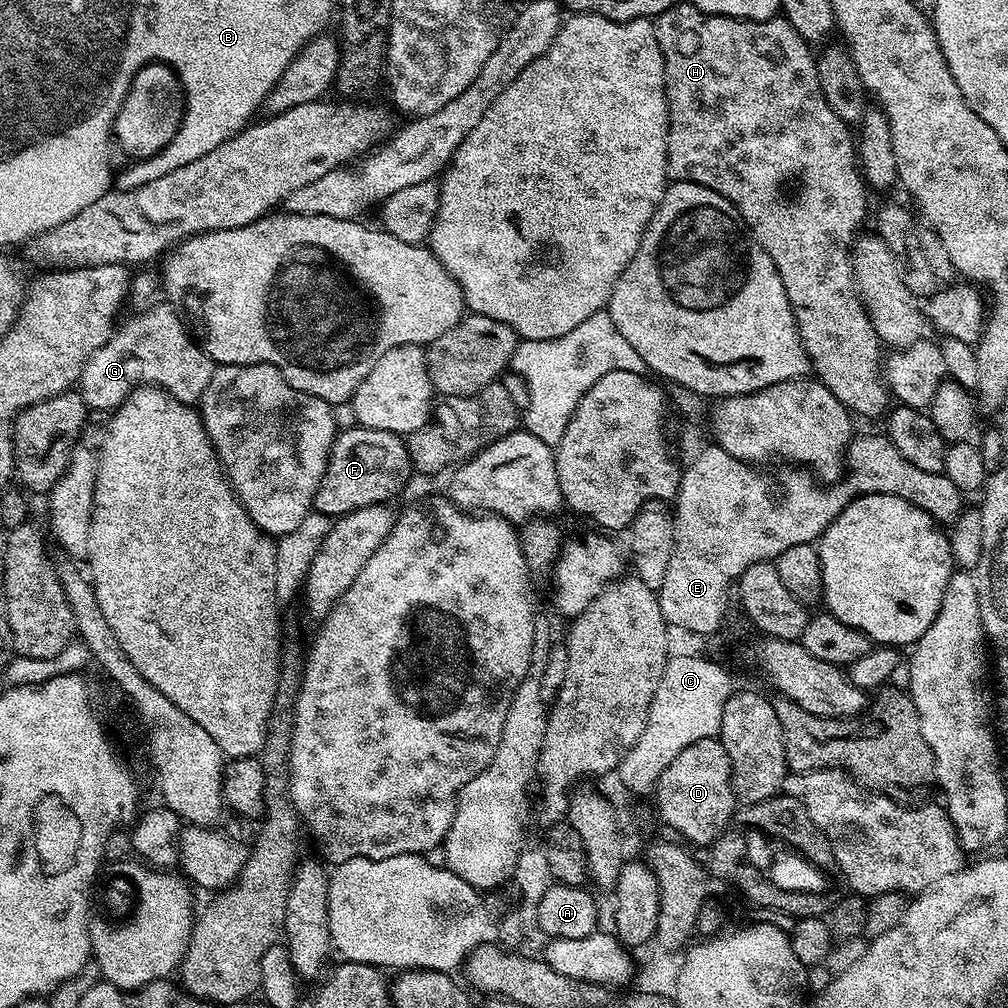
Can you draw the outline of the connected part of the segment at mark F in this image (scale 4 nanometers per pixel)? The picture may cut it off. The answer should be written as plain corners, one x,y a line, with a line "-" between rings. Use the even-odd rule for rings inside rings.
351,426
337,431
336,440
328,455
328,465
316,491
314,508
329,518
345,516
366,506
388,504
414,476
407,443
397,433

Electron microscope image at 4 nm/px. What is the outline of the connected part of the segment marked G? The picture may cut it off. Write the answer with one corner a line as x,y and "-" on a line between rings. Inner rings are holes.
171,303
145,307
133,320
113,331
112,337
84,363
78,391
89,409
107,413
120,407
131,392
141,386
162,388
178,402
199,405
214,371
214,361
199,343
188,337
180,316

